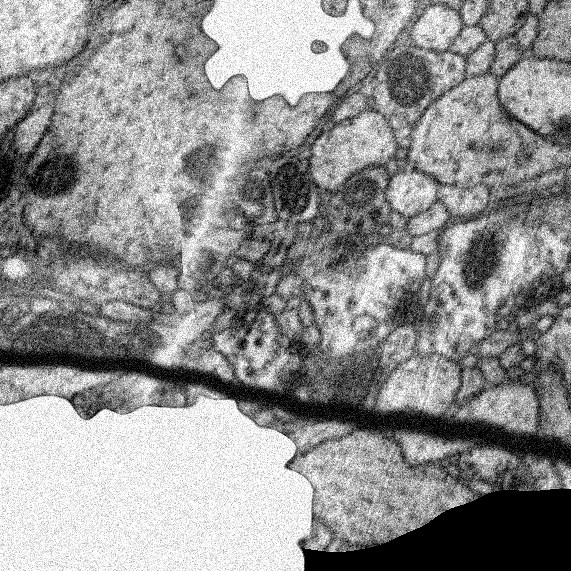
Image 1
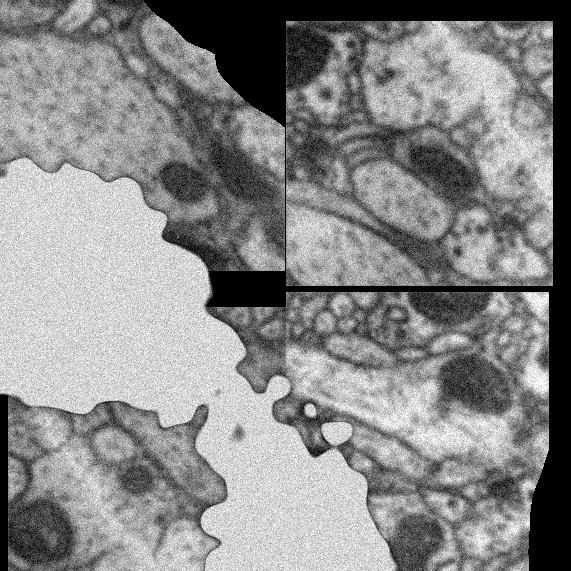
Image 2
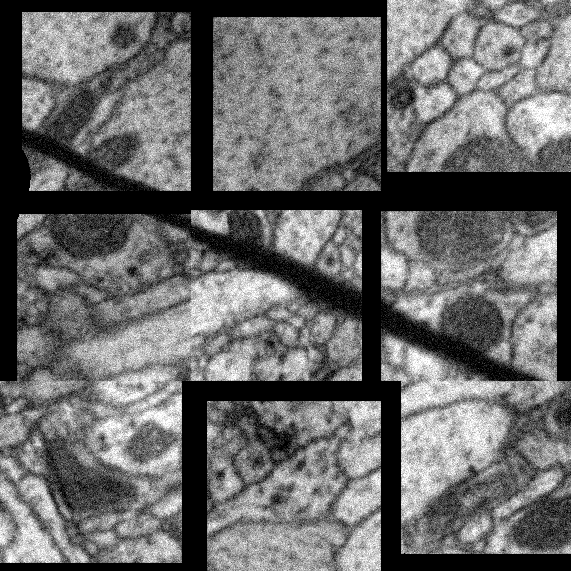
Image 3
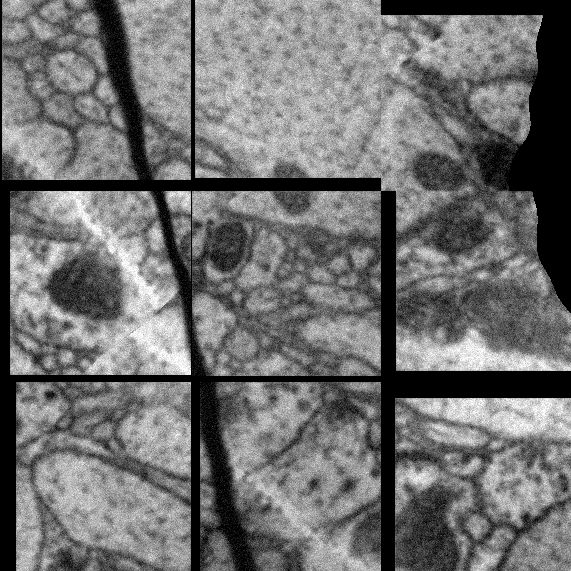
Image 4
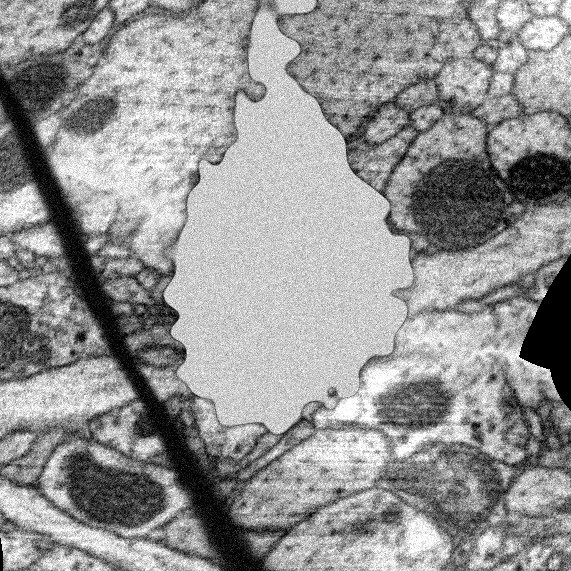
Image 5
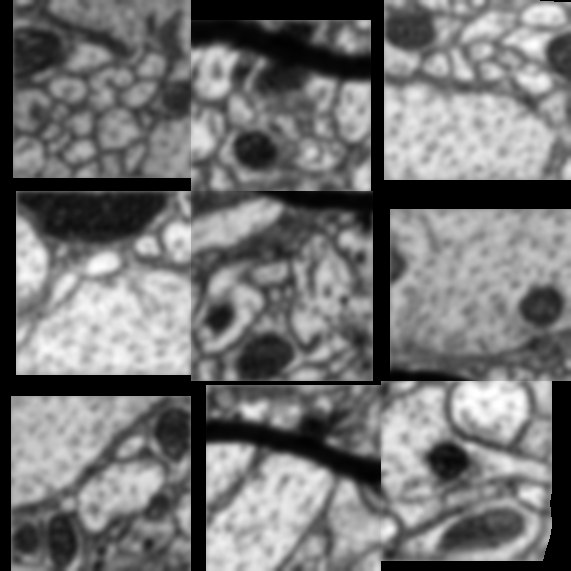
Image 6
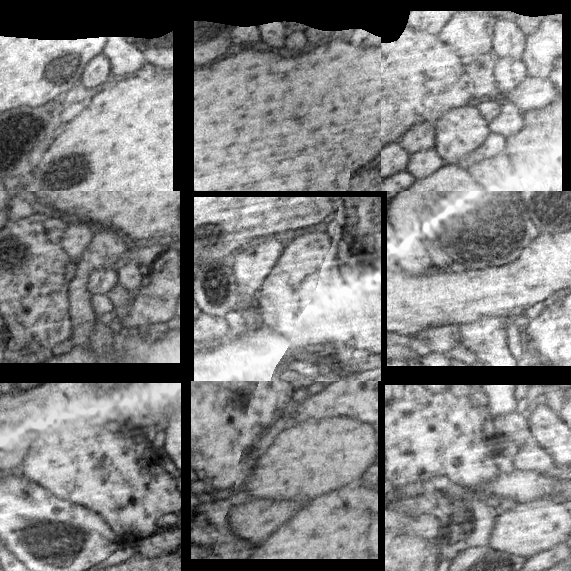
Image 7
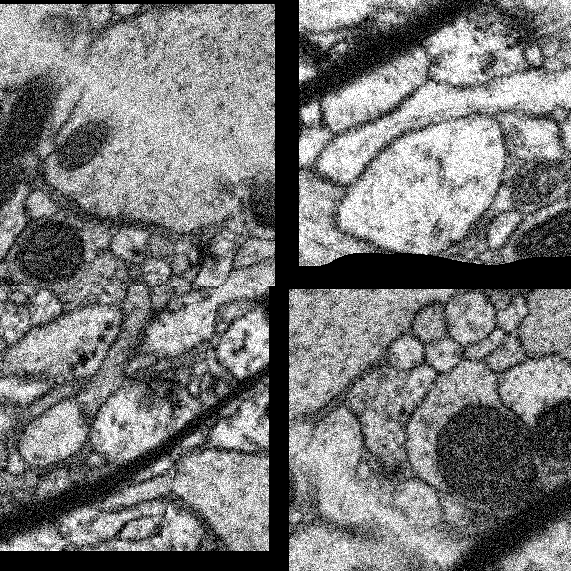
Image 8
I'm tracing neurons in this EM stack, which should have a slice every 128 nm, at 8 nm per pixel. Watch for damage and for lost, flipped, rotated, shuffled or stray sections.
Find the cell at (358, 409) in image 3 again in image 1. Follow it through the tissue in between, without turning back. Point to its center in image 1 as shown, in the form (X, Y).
(417, 392)

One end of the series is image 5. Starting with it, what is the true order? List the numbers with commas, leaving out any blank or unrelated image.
5, 7, 8, 3, 2, 4, 1, 6

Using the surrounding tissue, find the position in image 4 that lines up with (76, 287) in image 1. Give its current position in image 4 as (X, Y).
(464, 262)

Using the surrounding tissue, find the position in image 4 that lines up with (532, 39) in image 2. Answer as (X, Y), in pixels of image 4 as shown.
(246, 274)

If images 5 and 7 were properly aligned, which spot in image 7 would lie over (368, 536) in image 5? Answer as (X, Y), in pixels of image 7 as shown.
(344, 531)

